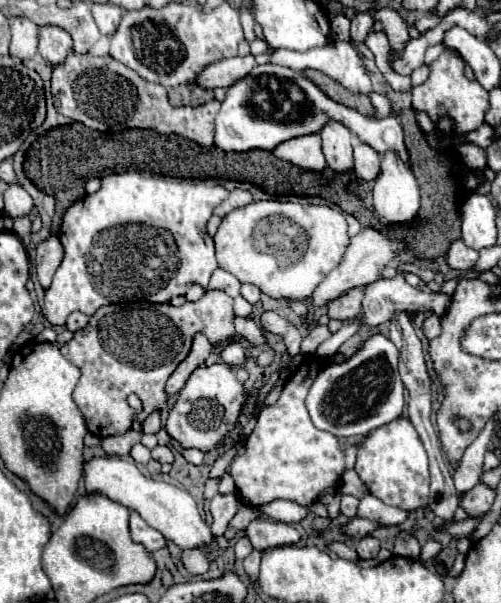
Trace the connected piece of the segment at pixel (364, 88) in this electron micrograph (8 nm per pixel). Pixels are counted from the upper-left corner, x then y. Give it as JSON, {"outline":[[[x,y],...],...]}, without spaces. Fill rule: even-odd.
{"outline":[[[330,42],[324,48],[312,48],[308,52],[292,52],[292,50],[284,50],[284,48],[276,48],[270,54],[258,54],[256,56],[256,64],[280,64],[292,70],[306,70],[306,68],[314,68],[324,72],[326,76],[330,76],[332,80],[336,80],[338,84],[342,84],[344,88],[348,88],[350,92],[360,92],[360,94],[374,94],[372,92],[372,84],[370,84],[370,76],[366,72],[364,60],[362,56],[356,52],[356,48],[350,42]]]}

